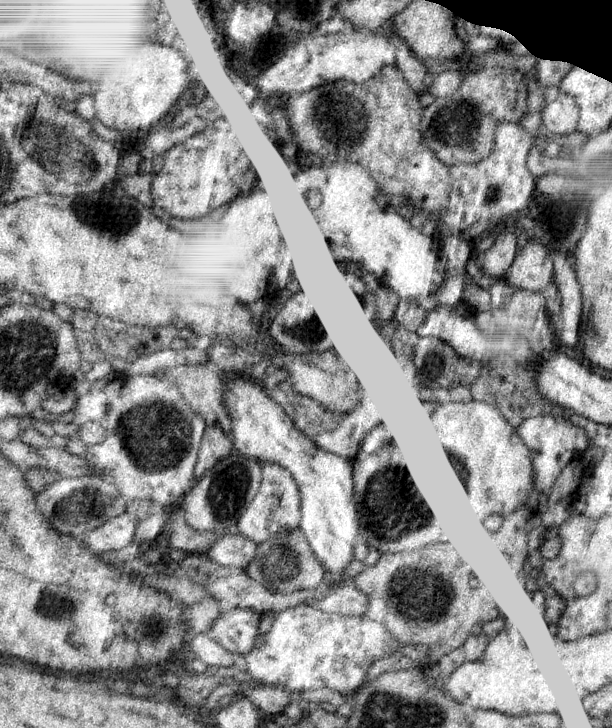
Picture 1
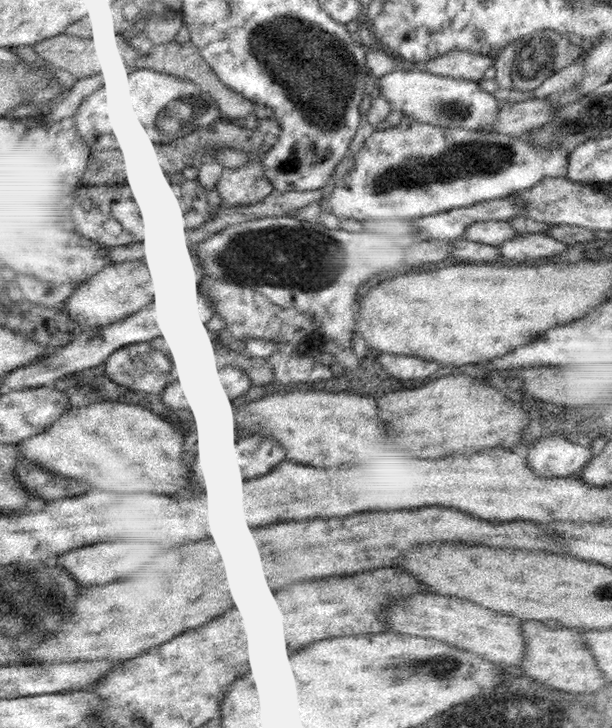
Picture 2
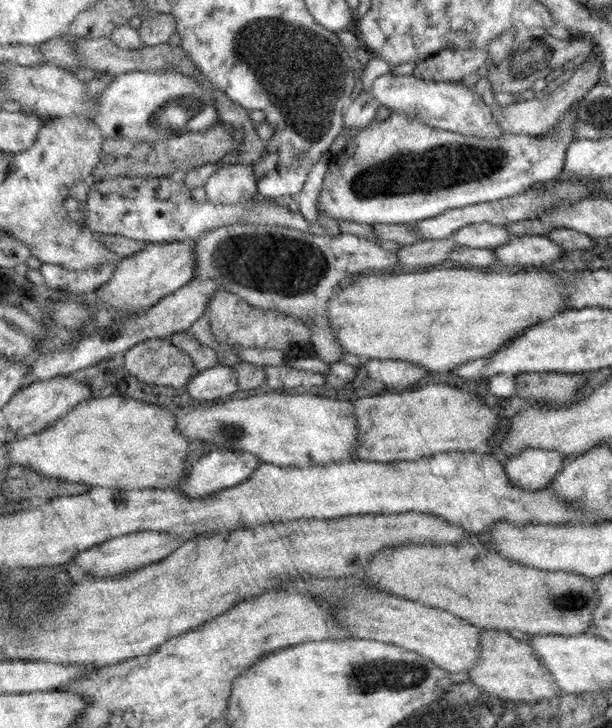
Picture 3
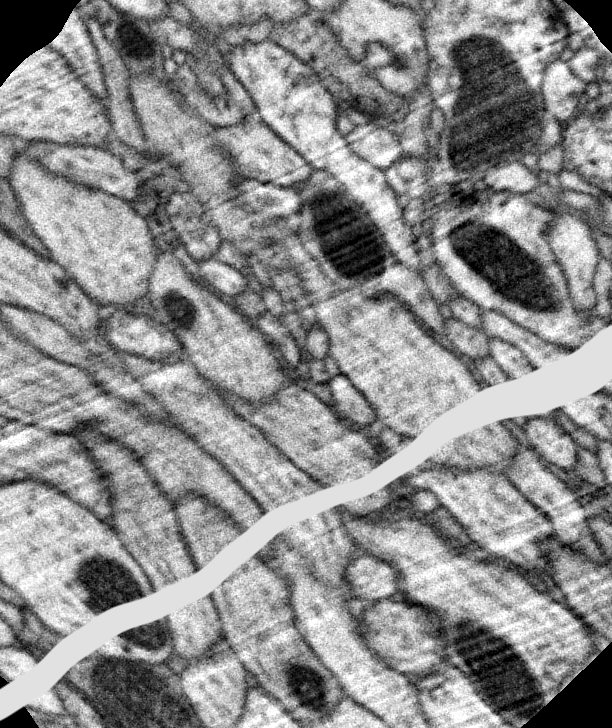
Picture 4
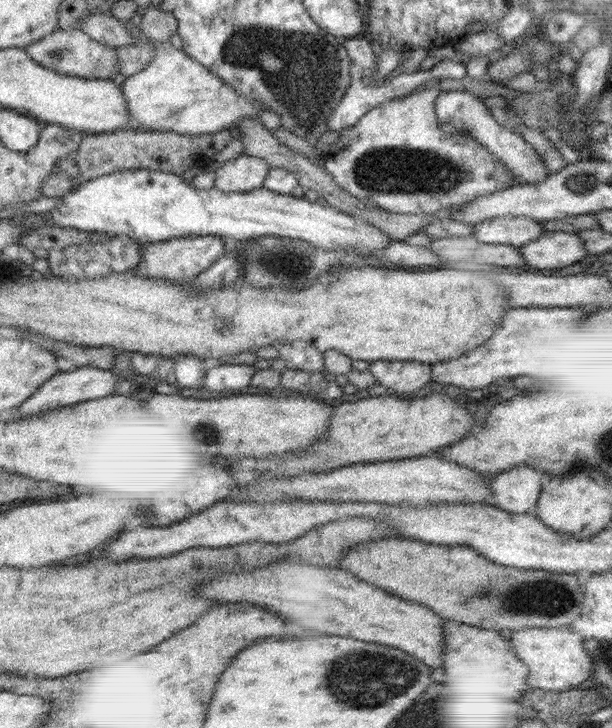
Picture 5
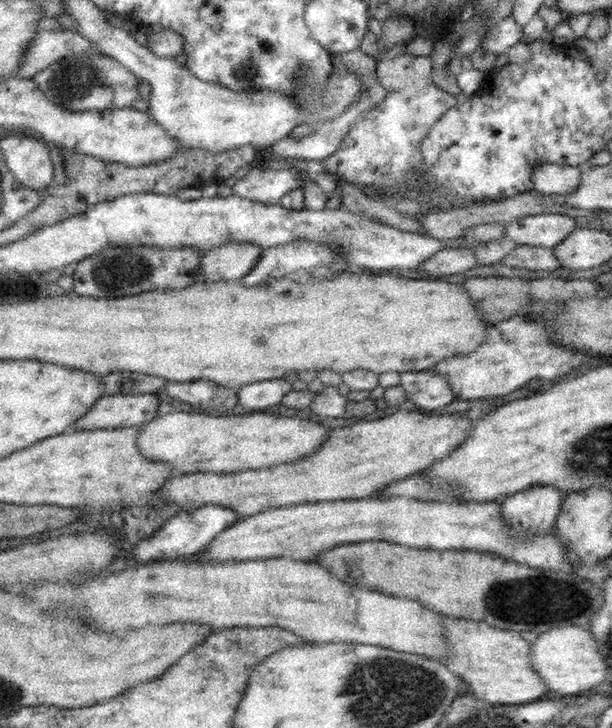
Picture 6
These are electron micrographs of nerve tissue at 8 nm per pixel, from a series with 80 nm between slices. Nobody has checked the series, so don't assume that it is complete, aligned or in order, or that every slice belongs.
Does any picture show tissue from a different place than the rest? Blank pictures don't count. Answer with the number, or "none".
1

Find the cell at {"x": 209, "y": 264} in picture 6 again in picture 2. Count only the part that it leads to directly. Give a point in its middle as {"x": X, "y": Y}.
{"x": 122, "y": 290}

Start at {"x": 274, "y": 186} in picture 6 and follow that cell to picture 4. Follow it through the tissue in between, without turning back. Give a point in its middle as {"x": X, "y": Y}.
{"x": 376, "y": 146}

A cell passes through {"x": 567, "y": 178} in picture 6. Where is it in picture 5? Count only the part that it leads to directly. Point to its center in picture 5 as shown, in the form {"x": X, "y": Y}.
{"x": 464, "y": 110}

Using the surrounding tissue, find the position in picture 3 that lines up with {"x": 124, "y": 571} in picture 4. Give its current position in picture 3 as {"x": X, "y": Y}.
{"x": 368, "y": 656}

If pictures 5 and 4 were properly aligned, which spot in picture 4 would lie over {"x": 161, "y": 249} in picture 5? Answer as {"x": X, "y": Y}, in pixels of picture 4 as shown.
{"x": 272, "y": 140}

